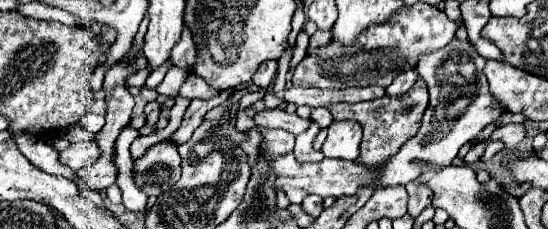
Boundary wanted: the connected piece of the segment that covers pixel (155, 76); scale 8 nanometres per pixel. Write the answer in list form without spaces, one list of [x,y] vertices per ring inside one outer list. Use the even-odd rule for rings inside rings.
[[[168,59],[163,65],[152,70],[145,85],[150,89],[155,89],[163,80],[170,66],[172,66],[172,61],[171,59]]]

